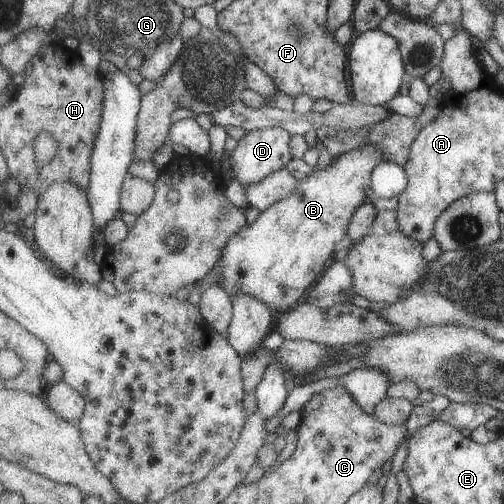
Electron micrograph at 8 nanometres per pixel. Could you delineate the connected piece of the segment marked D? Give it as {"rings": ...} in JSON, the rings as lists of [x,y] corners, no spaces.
{"rings":[[[269,127],[248,131],[238,141],[238,145],[229,158],[230,168],[239,184],[246,186],[260,183],[266,176],[288,167],[295,159],[292,152],[292,136],[288,130],[281,127]]]}

